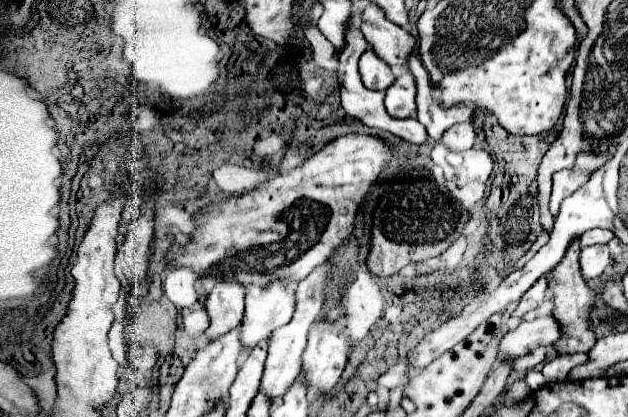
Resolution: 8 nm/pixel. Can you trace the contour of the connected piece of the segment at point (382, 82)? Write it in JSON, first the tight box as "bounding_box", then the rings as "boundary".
{"bounding_box":[360,49,394,91],"boundary":[[[366,49],[360,57],[360,75],[366,89],[372,91],[386,91],[390,83],[394,83],[394,73],[372,49]]]}

